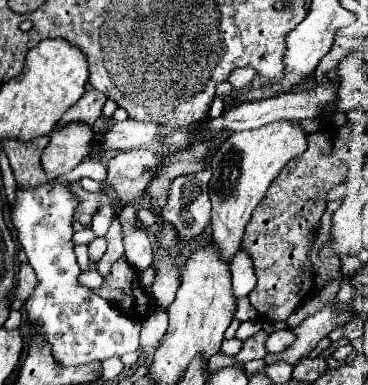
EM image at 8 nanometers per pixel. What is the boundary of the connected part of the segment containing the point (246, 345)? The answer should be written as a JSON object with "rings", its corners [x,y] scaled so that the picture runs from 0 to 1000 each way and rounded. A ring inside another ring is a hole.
{"rings":[[[704,857],[693,873],[682,873],[677,883],[660,888],[660,904],[649,919],[639,919],[639,945],[644,956],[660,956],[677,935],[698,935],[698,930],[720,930],[726,904],[720,904],[720,878],[731,873],[731,857]]]}

